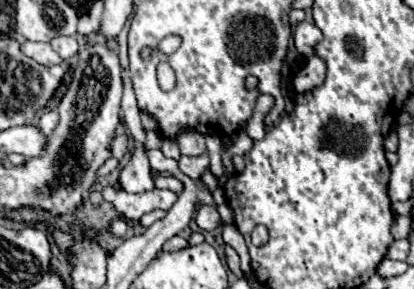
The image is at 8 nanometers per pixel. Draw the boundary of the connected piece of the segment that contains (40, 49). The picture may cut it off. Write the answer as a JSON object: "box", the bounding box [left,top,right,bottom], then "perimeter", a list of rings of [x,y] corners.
{"box":[20,41,62,67],"perimeter":[[[24,41],[20,49],[24,51],[24,55],[28,55],[30,59],[34,59],[34,61],[40,63],[40,65],[50,67],[50,65],[60,65],[60,63],[62,63],[62,59],[58,57],[58,53],[52,51],[50,43],[32,43],[32,41]]]}

